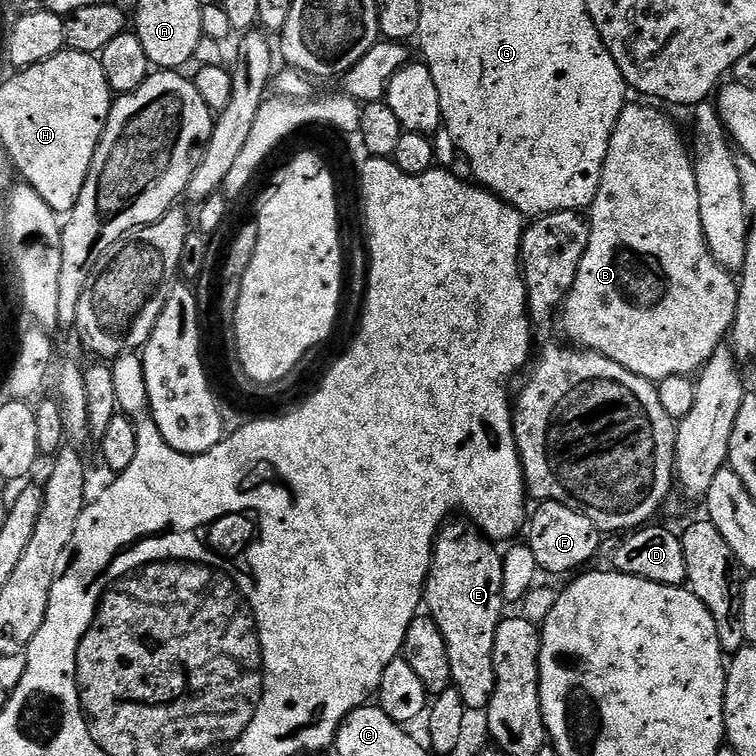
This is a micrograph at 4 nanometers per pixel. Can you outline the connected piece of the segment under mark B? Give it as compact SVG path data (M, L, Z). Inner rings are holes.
M625 103L622 114L614 126L614 134L610 138L610 150L606 154L606 162L602 170L602 178L598 186L598 194L590 209L590 242L586 246L586 254L578 266L578 278L574 278L574 286L568 292L562 305L564 312L564 332L573 345L584 350L600 352L606 358L618 362L626 370L638 374L642 378L659 382L672 375L691 377L699 373L708 359L729 339L734 310L738 310L740 290L733 273L727 272L710 254L710 246L706 242L706 234L702 230L702 210L698 206L698 186L696 185L696 166L690 155L690 148L684 145L676 124L664 112L656 108L647 108L644 104Z

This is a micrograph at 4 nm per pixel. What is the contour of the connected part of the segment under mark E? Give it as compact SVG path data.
M445 523L432 545L432 565L428 571L428 580L424 583L423 603L426 605L427 615L432 616L434 622L442 632L446 642L446 651L450 660L451 687L457 688L462 694L465 709L483 713L488 707L490 698L496 693L496 679L494 678L494 634L498 634L500 621L505 619L506 605L502 594L502 562L501 549L489 540L475 524Z

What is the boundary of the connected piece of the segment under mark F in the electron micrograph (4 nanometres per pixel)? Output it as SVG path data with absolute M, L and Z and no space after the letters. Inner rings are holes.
M546 500L537 503L535 507L536 513L533 516L531 513L526 524L526 543L530 550L534 550L534 558L538 558L541 573L564 576L567 572L575 573L588 566L583 564L588 564L595 558L602 539L602 533L596 523L586 518L586 514L582 514L579 508L571 508L569 504L562 502Z

